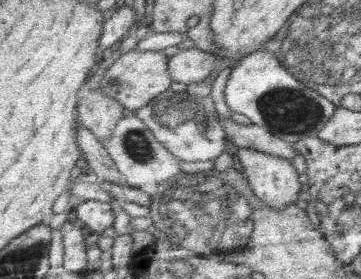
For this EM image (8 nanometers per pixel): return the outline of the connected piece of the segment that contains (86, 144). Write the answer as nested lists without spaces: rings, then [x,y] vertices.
[[[80,121],[78,122],[77,139],[85,155],[90,169],[98,176],[98,180],[127,186],[129,183],[117,169],[116,164],[103,142]]]

